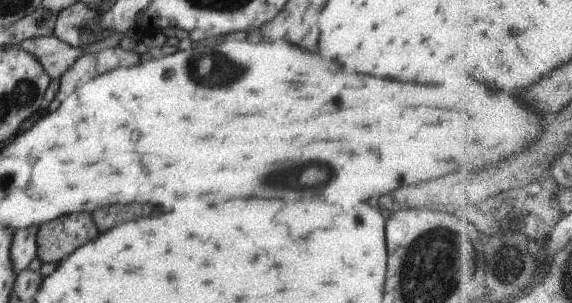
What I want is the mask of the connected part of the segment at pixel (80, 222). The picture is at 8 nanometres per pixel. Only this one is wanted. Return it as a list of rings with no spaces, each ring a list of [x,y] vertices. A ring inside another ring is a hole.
[[[73,213],[38,226],[37,255],[42,263],[67,259],[78,247],[99,235],[89,213]]]

